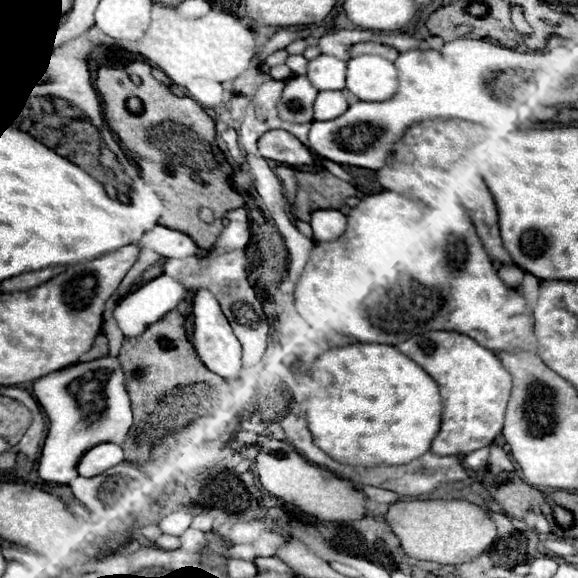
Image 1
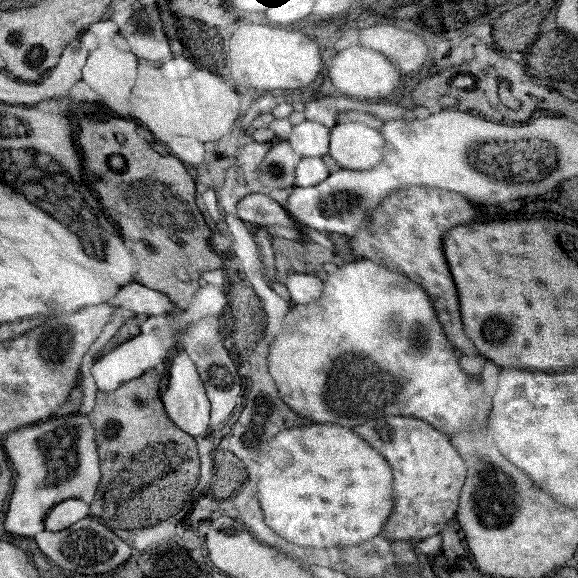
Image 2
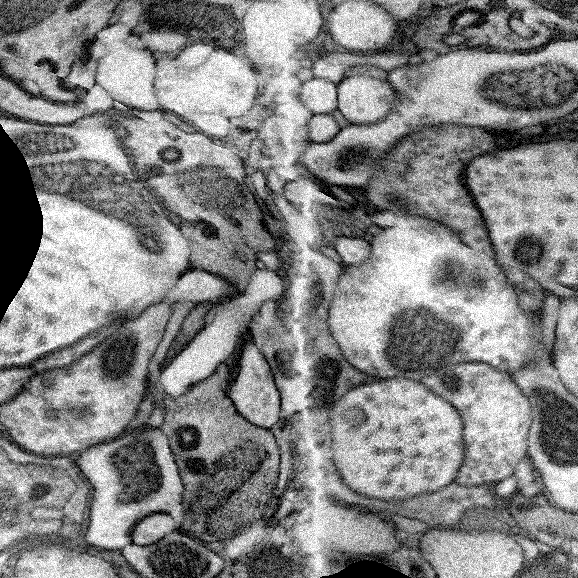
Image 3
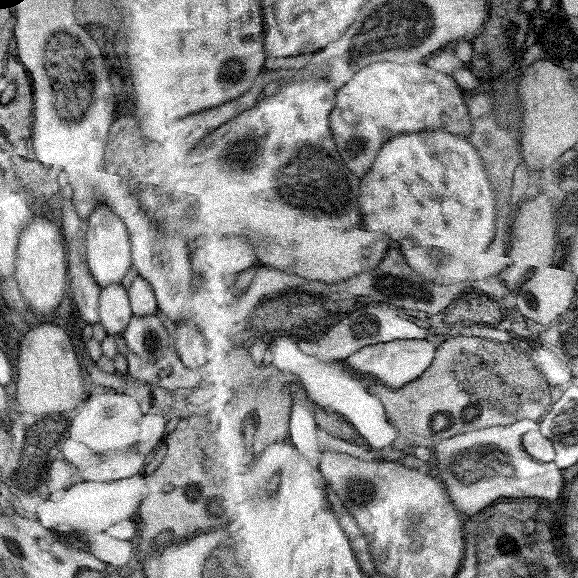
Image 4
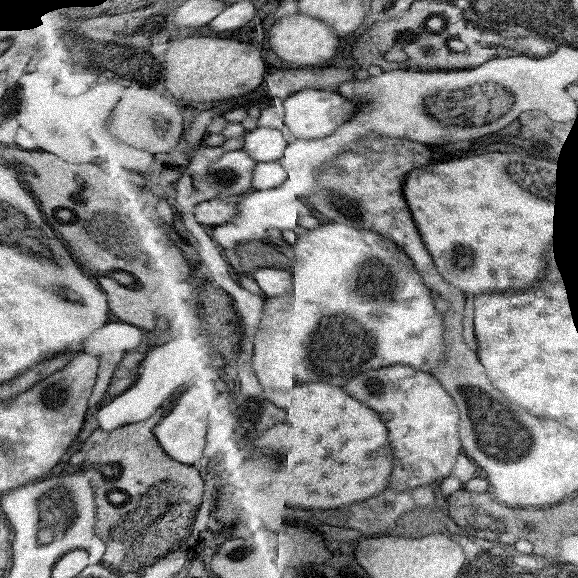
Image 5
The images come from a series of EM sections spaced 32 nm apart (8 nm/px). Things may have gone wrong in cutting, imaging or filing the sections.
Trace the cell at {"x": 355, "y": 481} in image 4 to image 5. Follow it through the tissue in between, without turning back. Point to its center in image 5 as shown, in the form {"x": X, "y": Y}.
{"x": 0, "y": 447}

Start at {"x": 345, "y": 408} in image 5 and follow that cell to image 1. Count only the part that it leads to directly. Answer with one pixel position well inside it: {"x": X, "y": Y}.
{"x": 372, "y": 406}

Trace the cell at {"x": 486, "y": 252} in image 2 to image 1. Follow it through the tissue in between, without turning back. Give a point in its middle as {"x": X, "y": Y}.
{"x": 574, "y": 219}

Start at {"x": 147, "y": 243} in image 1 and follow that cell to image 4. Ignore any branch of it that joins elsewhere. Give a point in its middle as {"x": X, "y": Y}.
{"x": 301, "y": 429}

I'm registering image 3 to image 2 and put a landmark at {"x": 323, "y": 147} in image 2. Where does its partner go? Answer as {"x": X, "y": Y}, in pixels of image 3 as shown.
{"x": 332, "y": 101}

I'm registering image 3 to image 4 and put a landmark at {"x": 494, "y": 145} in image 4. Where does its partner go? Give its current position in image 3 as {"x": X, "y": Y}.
{"x": 446, "y": 504}

